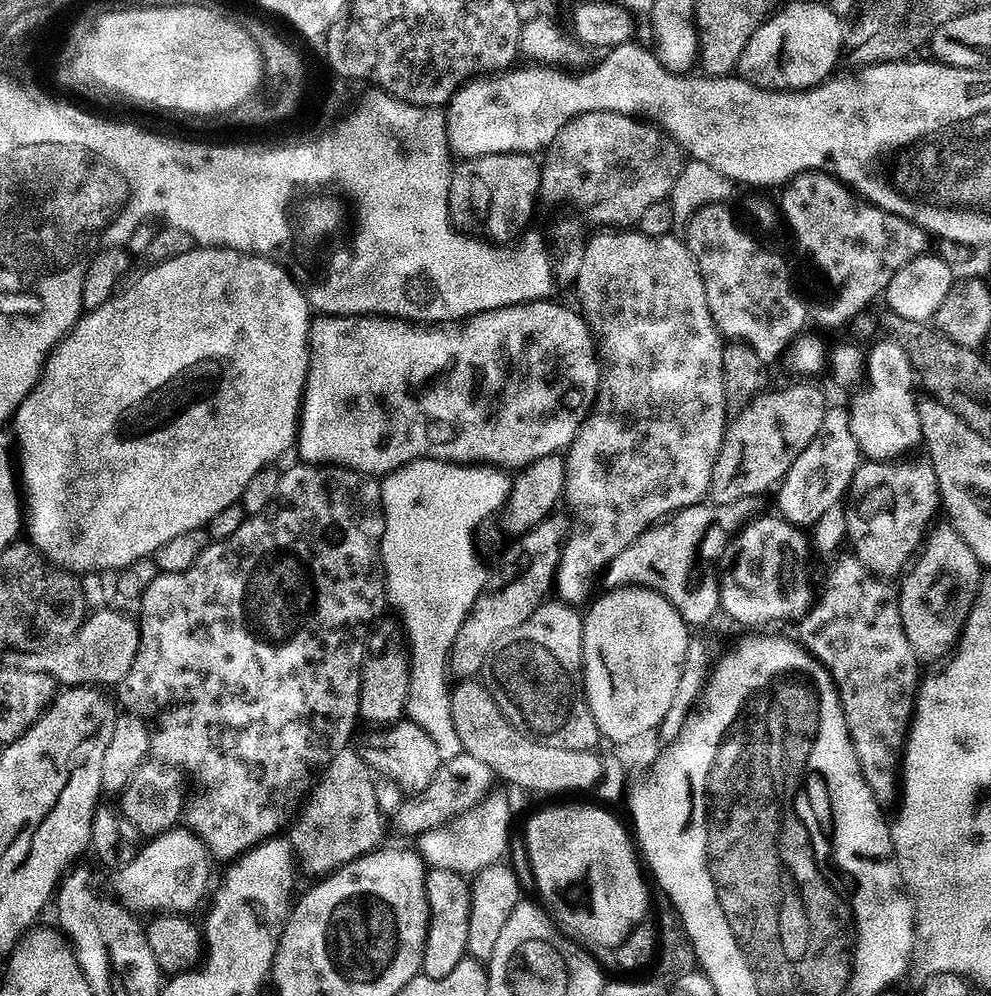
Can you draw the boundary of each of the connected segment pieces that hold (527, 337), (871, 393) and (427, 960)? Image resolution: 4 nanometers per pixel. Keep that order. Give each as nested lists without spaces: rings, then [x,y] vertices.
[[[541,302],[538,304],[526,304],[519,308],[503,308],[497,312],[487,312],[481,316],[474,316],[460,326],[413,326],[408,322],[401,322],[395,318],[372,318],[367,322],[357,322],[352,318],[320,318],[313,323],[312,335],[310,343],[312,346],[312,365],[310,366],[310,374],[308,375],[308,385],[304,391],[304,403],[300,413],[300,431],[298,433],[298,453],[304,459],[303,463],[308,466],[341,466],[343,468],[350,468],[354,472],[363,474],[365,477],[377,476],[383,478],[390,472],[396,472],[405,464],[413,463],[416,460],[423,460],[425,458],[430,460],[446,460],[450,464],[486,464],[489,466],[499,466],[505,470],[513,470],[512,468],[520,468],[520,470],[527,469],[529,464],[537,464],[538,461],[544,460],[547,456],[554,456],[563,453],[565,450],[571,448],[577,436],[580,434],[581,428],[584,427],[586,421],[589,419],[590,413],[597,407],[598,397],[602,392],[602,385],[604,382],[605,369],[602,367],[602,356],[598,351],[598,341],[592,335],[592,330],[588,326],[588,321],[584,319],[579,311],[573,310],[571,312],[568,308],[559,308],[553,302]]]
[[[890,342],[886,346],[880,346],[874,350],[870,350],[867,357],[867,375],[868,388],[863,387],[852,400],[850,404],[850,421],[847,423],[847,428],[851,432],[851,436],[856,440],[859,449],[861,449],[863,457],[873,463],[891,463],[895,460],[903,459],[904,454],[912,451],[916,444],[918,446],[918,436],[915,427],[911,422],[917,419],[920,401],[917,400],[920,395],[921,375],[917,370],[915,361],[909,352],[900,348],[896,342]]]
[[[437,867],[426,876],[428,890],[428,937],[424,943],[423,975],[432,980],[451,980],[461,971],[460,963],[469,955],[472,889],[459,872],[447,872]]]

